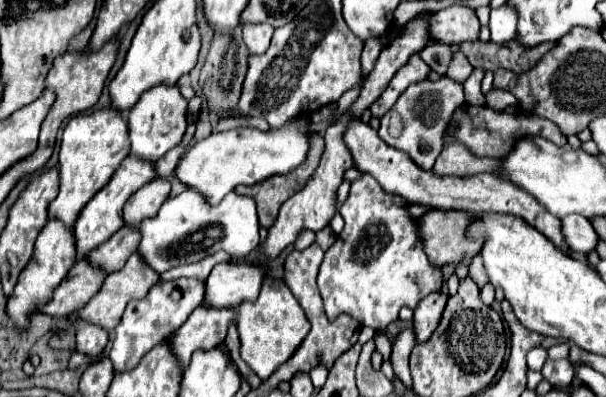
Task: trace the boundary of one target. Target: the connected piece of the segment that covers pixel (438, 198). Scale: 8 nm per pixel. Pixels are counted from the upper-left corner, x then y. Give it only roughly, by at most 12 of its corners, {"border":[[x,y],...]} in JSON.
{"border":[[349,115],[355,167],[387,193],[443,211],[515,213],[571,251],[533,195],[491,173],[439,177]]}

